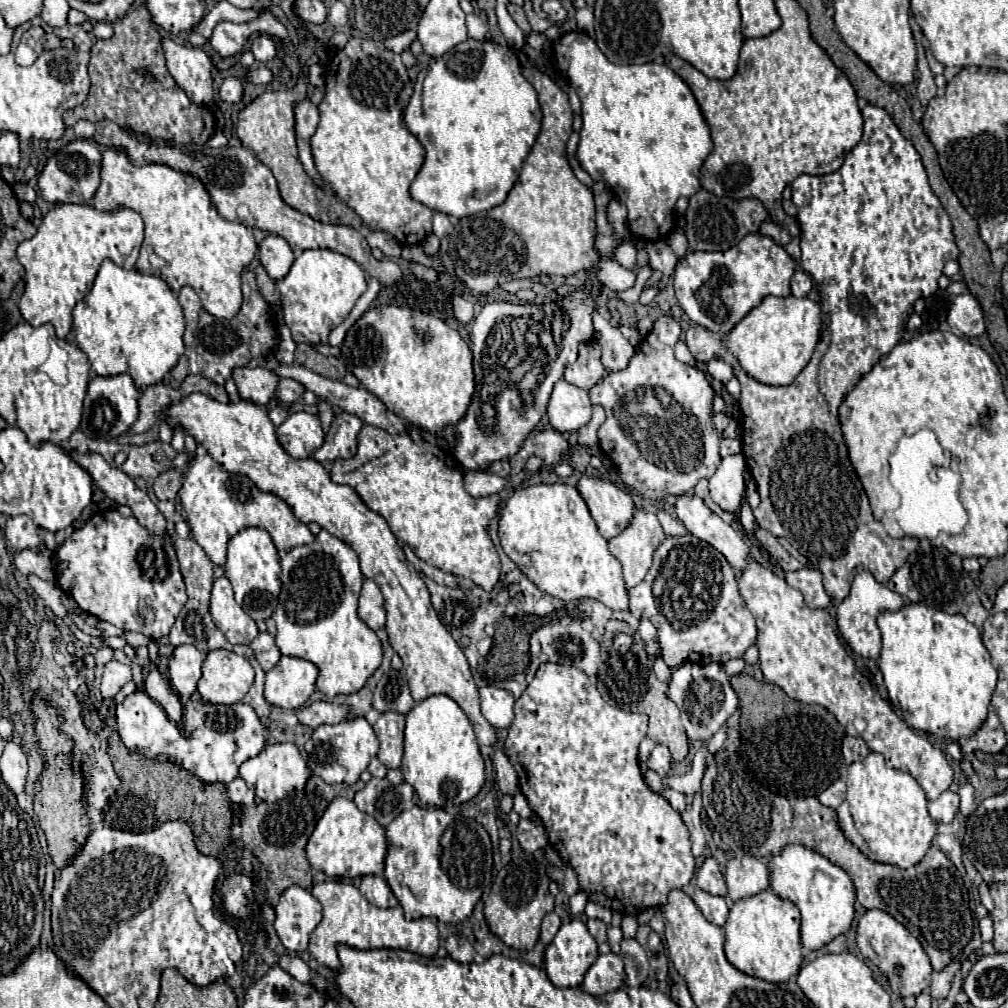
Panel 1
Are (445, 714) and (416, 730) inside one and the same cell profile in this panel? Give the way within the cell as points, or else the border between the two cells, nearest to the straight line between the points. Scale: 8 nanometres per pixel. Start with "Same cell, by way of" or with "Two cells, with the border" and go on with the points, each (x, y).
Same cell, by way of (430, 732)

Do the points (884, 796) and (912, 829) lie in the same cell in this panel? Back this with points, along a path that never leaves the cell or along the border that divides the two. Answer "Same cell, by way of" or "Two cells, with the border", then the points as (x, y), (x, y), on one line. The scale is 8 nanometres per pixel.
Same cell, by way of (895, 814)

